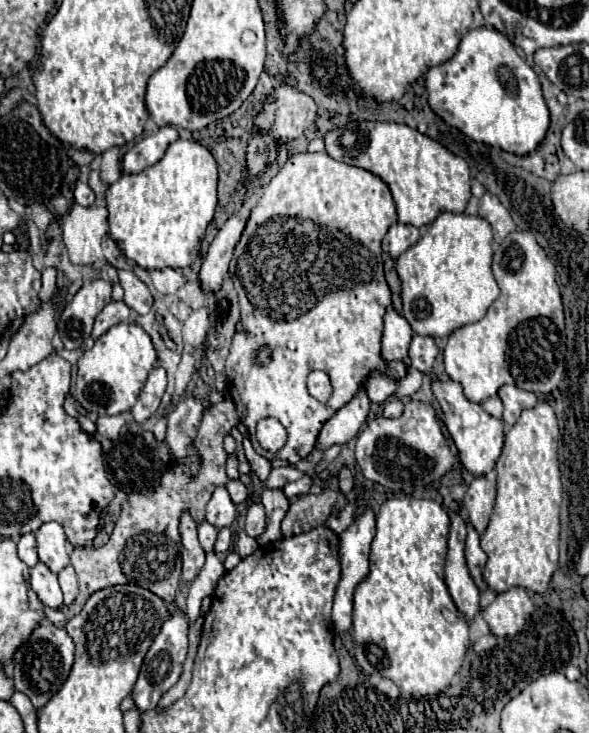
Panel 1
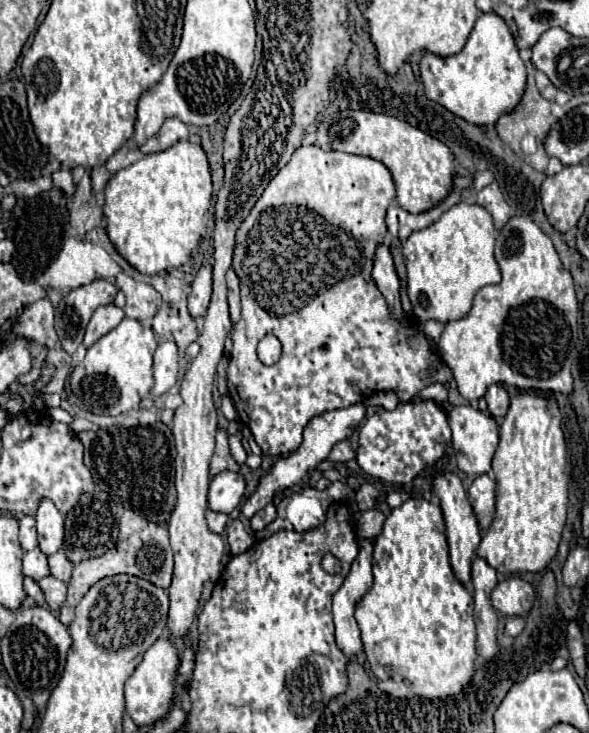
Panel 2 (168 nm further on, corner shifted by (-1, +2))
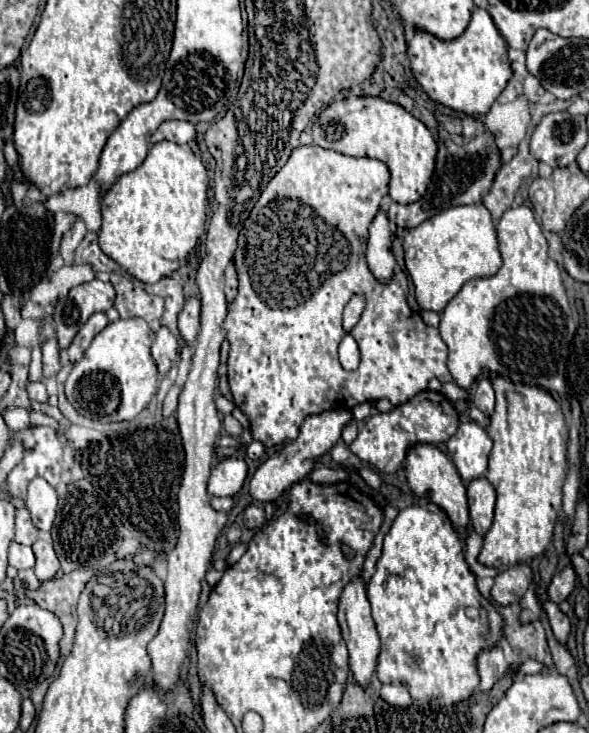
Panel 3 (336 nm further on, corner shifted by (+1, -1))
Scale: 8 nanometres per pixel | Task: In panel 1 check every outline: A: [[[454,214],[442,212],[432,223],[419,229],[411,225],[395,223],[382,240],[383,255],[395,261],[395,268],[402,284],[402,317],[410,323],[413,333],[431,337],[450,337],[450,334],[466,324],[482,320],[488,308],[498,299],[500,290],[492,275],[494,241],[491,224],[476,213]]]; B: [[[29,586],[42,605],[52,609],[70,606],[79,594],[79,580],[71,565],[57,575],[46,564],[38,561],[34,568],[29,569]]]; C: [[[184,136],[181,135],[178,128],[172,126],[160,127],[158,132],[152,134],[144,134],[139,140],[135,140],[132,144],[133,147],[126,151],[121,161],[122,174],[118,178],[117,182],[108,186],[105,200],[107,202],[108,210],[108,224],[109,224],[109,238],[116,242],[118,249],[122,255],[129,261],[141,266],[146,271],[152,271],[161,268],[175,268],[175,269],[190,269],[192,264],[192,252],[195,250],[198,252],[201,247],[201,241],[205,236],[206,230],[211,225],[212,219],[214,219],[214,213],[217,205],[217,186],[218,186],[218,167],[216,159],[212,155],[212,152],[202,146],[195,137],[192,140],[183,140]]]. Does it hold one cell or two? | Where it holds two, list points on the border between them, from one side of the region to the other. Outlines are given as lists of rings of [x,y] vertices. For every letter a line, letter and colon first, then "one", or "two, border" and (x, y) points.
A: two, border (422, 230), (419, 238), (395, 261)
B: two, border (57, 575), (61, 590), (64, 604)
C: two, border (181, 135), (167, 146), (161, 158), (140, 173), (122, 172)

